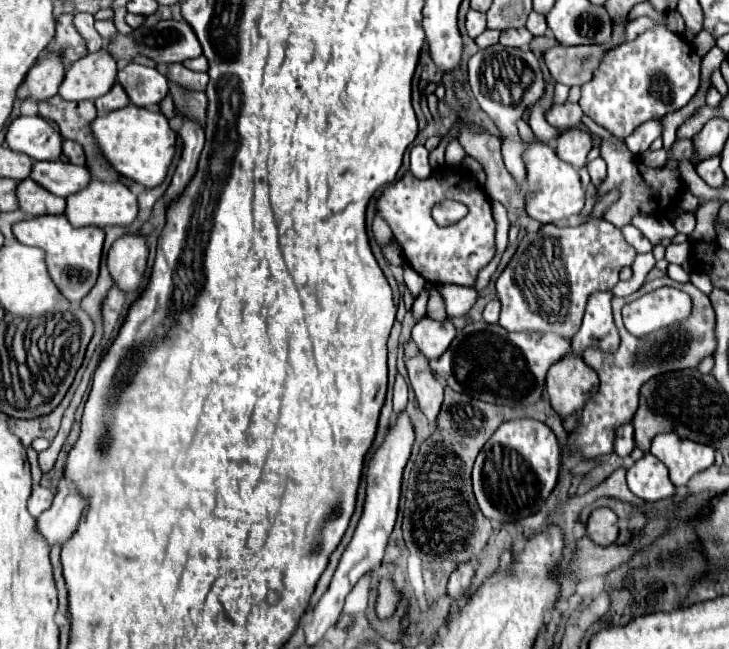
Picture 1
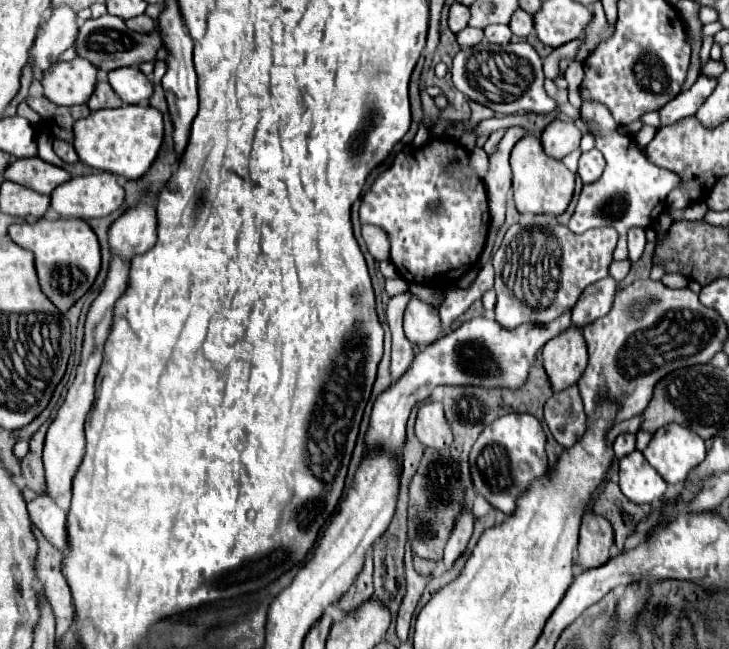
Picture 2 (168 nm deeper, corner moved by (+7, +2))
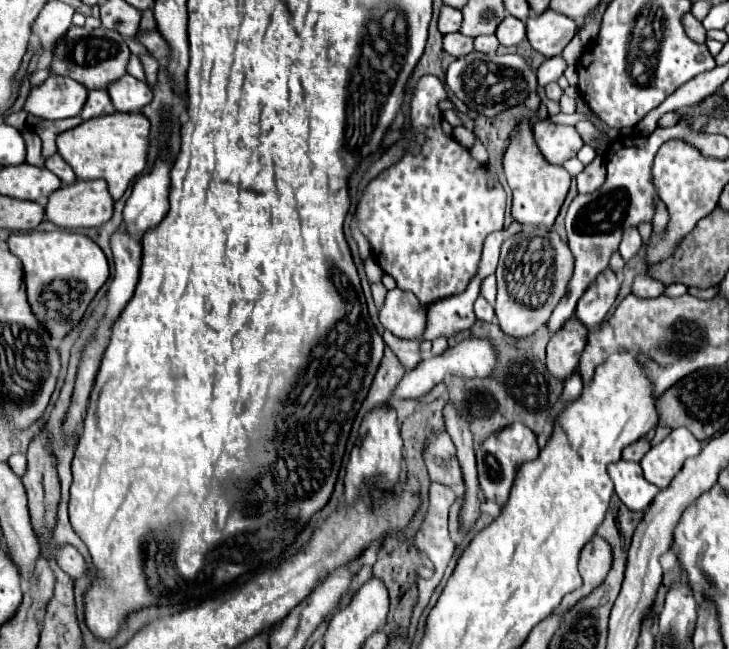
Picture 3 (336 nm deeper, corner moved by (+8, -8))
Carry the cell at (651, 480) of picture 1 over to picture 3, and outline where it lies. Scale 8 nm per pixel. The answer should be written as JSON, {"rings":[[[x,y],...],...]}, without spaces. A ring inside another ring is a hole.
{"rings":[[[618,461],[608,467],[616,485],[616,495],[630,511],[648,511],[660,489],[642,477],[642,467],[632,461]]]}

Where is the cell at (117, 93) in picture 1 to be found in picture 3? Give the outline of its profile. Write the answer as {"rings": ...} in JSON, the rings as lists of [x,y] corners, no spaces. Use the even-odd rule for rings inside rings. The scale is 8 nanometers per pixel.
{"rings":[[[98,89],[98,91],[90,91],[88,101],[86,101],[80,117],[82,117],[82,119],[92,119],[92,117],[112,115],[112,113],[116,113],[116,109],[112,107],[112,101],[110,101],[108,91]]]}

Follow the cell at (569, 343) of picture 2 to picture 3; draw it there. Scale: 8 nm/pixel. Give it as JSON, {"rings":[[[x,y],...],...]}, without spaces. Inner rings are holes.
{"rings":[[[572,319],[572,323],[564,327],[564,331],[558,331],[556,335],[550,337],[546,349],[548,371],[556,379],[566,381],[576,373],[584,347],[586,347],[586,327],[576,319]]]}

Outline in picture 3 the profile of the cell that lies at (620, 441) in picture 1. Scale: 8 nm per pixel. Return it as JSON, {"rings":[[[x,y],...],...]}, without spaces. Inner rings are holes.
{"rings":[[[644,439],[634,441],[632,445],[624,447],[622,459],[624,459],[624,461],[640,461],[640,459],[648,453],[648,449],[650,449],[650,443],[648,443],[648,441],[644,441]]]}

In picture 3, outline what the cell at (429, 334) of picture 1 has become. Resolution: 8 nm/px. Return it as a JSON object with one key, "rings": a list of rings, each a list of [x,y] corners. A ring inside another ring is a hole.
{"rings":[[[392,289],[380,309],[380,323],[400,339],[422,341],[426,329],[426,307],[410,291]]]}

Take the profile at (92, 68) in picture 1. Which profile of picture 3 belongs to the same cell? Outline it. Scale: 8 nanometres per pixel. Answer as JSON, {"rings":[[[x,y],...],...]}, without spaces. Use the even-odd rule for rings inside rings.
{"rings":[[[52,75],[34,87],[26,99],[24,111],[42,119],[64,119],[80,115],[88,99],[88,89],[74,79]]]}

